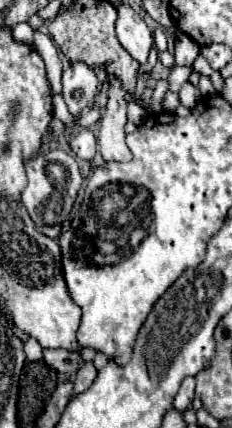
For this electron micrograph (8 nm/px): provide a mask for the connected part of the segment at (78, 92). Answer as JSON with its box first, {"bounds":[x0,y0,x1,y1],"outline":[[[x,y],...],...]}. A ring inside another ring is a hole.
{"bounds":[62,62,98,116],"outline":[[[74,62],[64,70],[62,96],[72,116],[80,116],[82,110],[90,108],[96,90],[98,90],[98,78],[90,66]]]}

